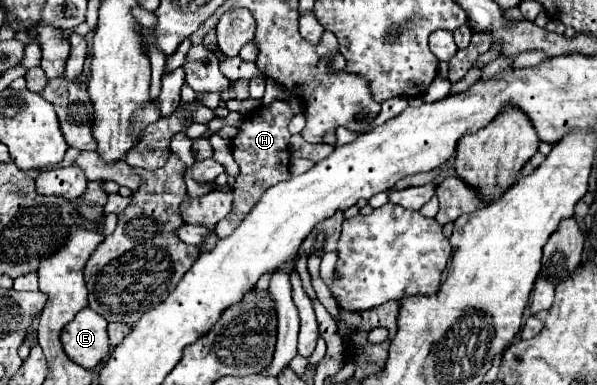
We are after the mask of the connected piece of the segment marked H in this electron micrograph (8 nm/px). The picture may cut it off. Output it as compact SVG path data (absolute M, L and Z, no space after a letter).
M274 101L268 107L260 107L254 113L246 115L240 133L232 139L232 153L234 161L240 165L240 175L236 177L234 185L234 207L233 210L216 225L216 235L218 237L228 237L236 225L248 215L248 211L254 207L254 203L262 197L262 193L290 177L288 171L288 145L290 145L290 133L288 133L288 123L294 117L286 101Z

